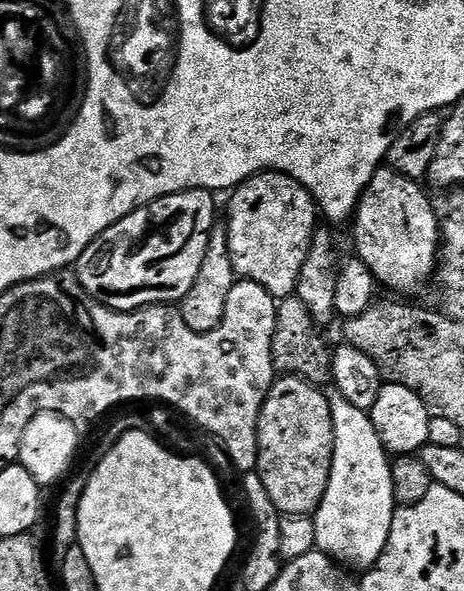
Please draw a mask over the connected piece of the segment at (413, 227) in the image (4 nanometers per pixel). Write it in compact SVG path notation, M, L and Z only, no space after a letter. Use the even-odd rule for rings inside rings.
M381 166L372 176L372 181L360 196L356 205L354 221L356 220L356 252L355 255L371 270L381 285L393 288L396 292L412 292L419 284L433 279L438 268L438 253L442 247L440 239L440 221L436 209L430 203L428 196L420 189L421 185L410 177L396 172L393 168Z

